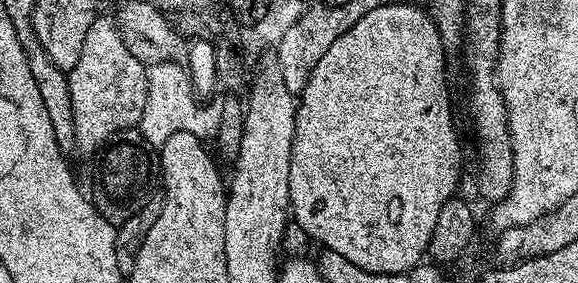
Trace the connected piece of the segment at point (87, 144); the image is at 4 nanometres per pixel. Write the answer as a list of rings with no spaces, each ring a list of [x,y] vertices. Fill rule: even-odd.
[[[96,17],[85,35],[77,65],[67,72],[69,97],[73,101],[75,146],[80,152],[94,156],[116,133],[138,128],[147,104],[147,72],[145,64],[129,53],[116,20]]]

